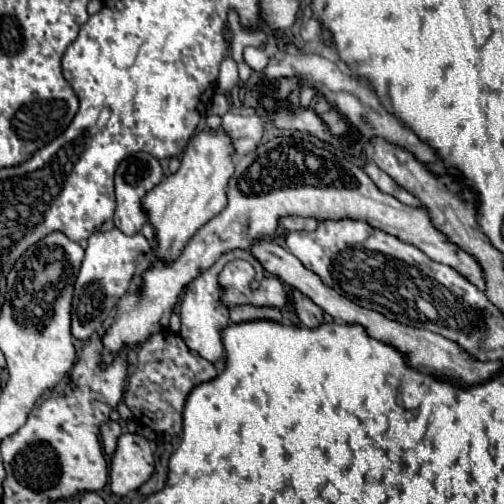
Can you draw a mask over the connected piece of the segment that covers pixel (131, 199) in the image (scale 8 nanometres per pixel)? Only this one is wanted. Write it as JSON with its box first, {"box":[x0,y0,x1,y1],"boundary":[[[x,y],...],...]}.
{"box":[115,153,163,235],"boundary":[[[137,153],[137,155],[129,155],[115,173],[115,195],[117,195],[117,209],[115,209],[115,227],[121,229],[125,235],[135,235],[141,231],[141,227],[145,225],[147,217],[141,209],[141,199],[145,197],[147,191],[151,191],[155,185],[159,185],[163,179],[163,169],[159,165],[159,161],[149,155],[149,153]]]}

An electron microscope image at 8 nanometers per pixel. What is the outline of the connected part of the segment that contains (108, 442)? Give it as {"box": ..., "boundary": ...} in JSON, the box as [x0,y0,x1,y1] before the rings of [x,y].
{"box":[101,421,121,455],"boundary":[[[107,421],[105,425],[101,425],[101,435],[103,435],[103,445],[105,445],[105,453],[113,455],[117,439],[121,435],[121,425],[117,421]]]}

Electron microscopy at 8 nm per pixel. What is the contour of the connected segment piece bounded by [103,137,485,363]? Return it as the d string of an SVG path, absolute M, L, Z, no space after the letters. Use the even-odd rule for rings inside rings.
M277 137L259 145L253 153L235 159L235 173L227 185L227 199L229 205L193 235L177 261L173 261L171 265L155 261L141 273L143 291L131 291L129 295L119 299L117 313L103 335L105 363L109 363L125 345L133 349L135 343L143 343L151 333L159 333L161 321L165 331L169 327L169 317L179 301L179 295L197 275L207 271L223 253L233 249L249 249L255 241L273 237L279 227L279 219L289 215L313 217L319 221L365 221L375 229L395 235L403 243L415 245L429 259L453 267L479 291L485 291L483 271L477 261L457 245L449 243L445 235L433 227L429 213L423 207L413 209L399 203L393 195L381 193L363 169L337 157L315 137Z

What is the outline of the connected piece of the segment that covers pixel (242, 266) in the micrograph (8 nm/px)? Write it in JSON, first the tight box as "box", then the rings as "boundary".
{"box":[219,259,255,309],"boundary":[[[235,259],[227,263],[221,271],[219,285],[221,285],[221,303],[227,309],[233,309],[231,305],[253,305],[253,291],[249,289],[249,283],[253,279],[255,271],[251,263],[243,259]]]}

